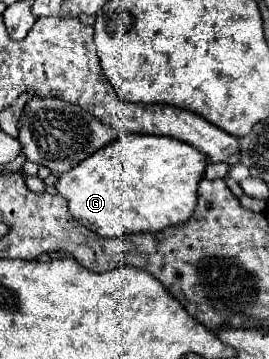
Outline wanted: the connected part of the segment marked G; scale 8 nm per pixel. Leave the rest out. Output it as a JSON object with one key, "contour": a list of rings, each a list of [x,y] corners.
{"contour":[[[121,134],[109,146],[85,158],[79,166],[61,174],[55,188],[69,202],[69,212],[91,232],[103,238],[119,238],[125,234],[159,232],[167,226],[187,222],[197,208],[197,188],[205,176],[205,154],[193,150],[187,142],[165,136]]]}

